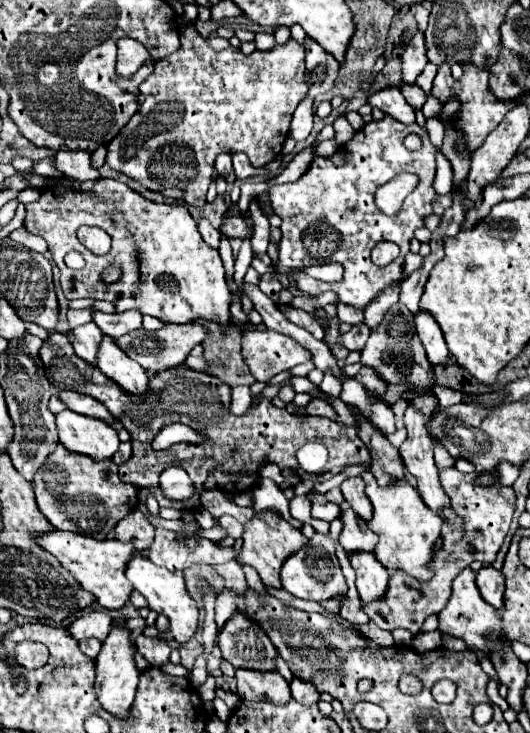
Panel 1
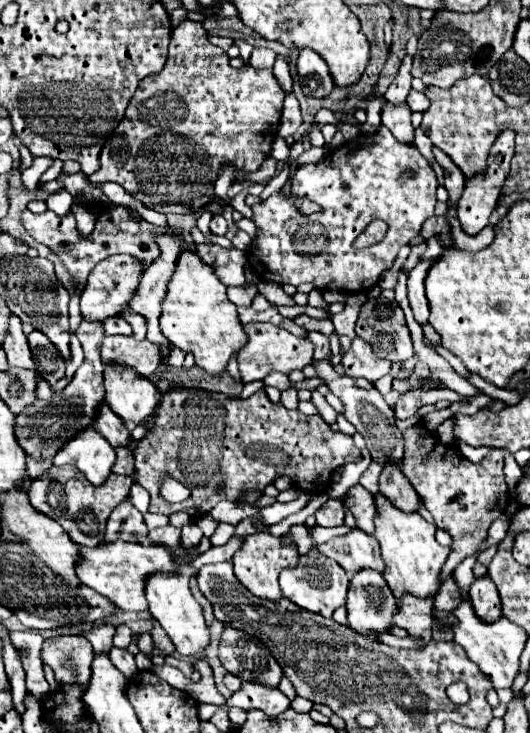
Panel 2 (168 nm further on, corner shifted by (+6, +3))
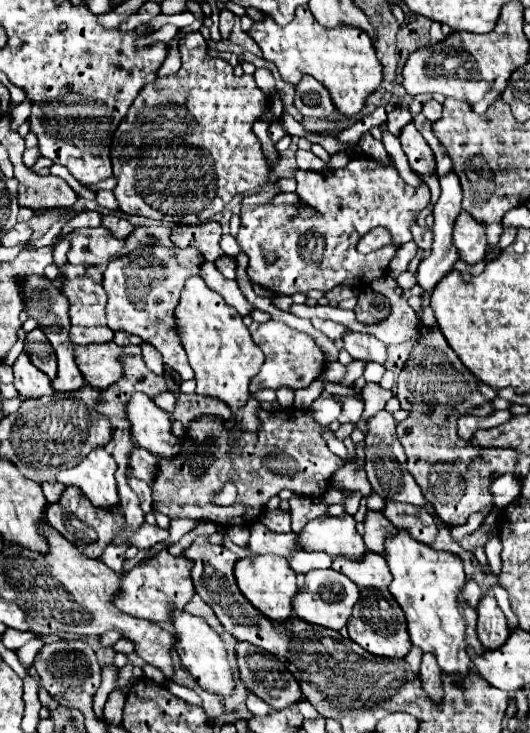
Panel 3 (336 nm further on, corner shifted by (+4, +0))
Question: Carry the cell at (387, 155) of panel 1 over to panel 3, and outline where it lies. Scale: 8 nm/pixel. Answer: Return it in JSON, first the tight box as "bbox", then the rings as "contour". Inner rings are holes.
{"bbox":[236,158,430,294],"contour":[[[354,158],[346,168],[334,172],[296,172],[298,196],[318,210],[314,218],[300,218],[294,206],[264,204],[242,214],[242,226],[236,236],[240,248],[250,256],[248,276],[254,284],[264,286],[272,294],[296,294],[312,288],[328,292],[334,286],[358,286],[368,288],[374,278],[386,274],[390,260],[396,254],[396,244],[412,240],[410,224],[416,222],[420,210],[430,202],[428,186],[408,186],[394,164],[378,164],[372,158]],[[382,226],[390,232],[392,242],[376,252],[362,256],[356,250],[358,240],[366,234],[364,228]],[[262,252],[276,252],[280,258],[276,264],[266,264]]]}

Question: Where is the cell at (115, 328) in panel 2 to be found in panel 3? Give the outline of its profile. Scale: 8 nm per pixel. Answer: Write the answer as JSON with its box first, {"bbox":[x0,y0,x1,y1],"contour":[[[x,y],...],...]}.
{"bbox":[113,332,143,346],"contour":[[[115,332],[113,341],[116,342],[118,346],[140,345],[143,342],[139,336],[126,332]]]}

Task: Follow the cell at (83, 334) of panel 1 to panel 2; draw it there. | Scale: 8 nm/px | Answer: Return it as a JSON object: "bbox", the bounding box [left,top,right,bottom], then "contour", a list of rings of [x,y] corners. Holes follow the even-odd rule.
{"bbox":[16,323,104,457],"contour":[[[86,323],[86,327],[78,329],[78,339],[84,349],[84,363],[74,373],[72,381],[54,397],[48,405],[44,401],[36,401],[30,409],[22,411],[16,417],[16,437],[22,449],[34,457],[52,457],[56,449],[70,437],[74,437],[80,429],[92,423],[96,415],[96,407],[104,401],[104,383],[102,383],[102,357],[98,357],[98,345],[102,345],[104,329],[100,323]],[[24,427],[26,431],[20,431]]]}

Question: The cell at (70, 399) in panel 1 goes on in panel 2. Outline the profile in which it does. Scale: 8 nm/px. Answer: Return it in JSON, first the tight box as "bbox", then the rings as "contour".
{"bbox":[92,403,130,447],"contour":[[[106,403],[98,405],[98,417],[94,417],[92,427],[100,431],[110,441],[112,447],[130,443],[130,431],[124,427],[124,421]]]}

